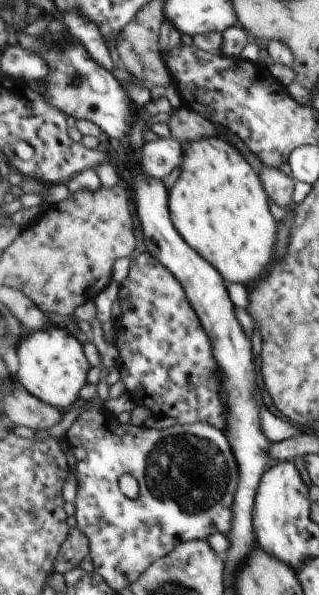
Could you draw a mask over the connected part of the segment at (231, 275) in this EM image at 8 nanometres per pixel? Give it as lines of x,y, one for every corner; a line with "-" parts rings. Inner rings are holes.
201,138
189,142
184,148
181,176
170,190
169,210
177,232
189,242
227,283
239,283
252,287
263,271
272,266
275,242
277,242
277,220
271,214
271,199
264,188
264,182
253,166
245,160
239,148
225,142
222,138

